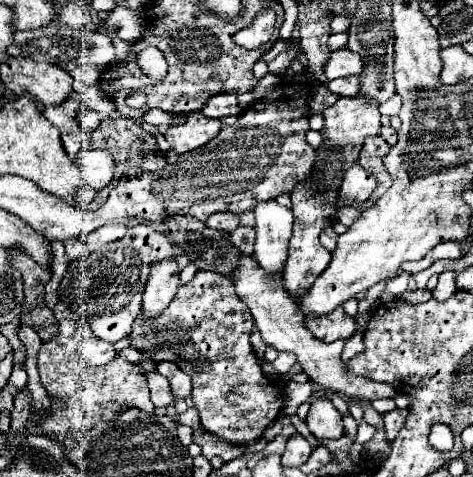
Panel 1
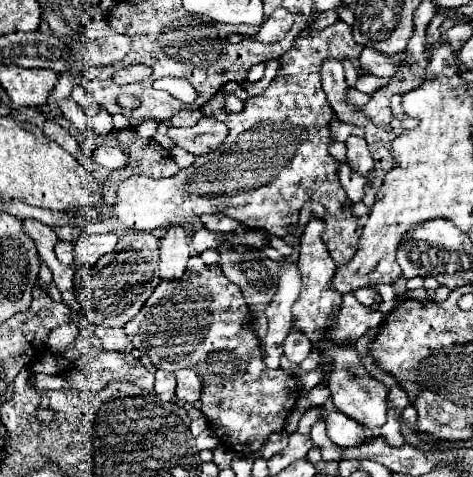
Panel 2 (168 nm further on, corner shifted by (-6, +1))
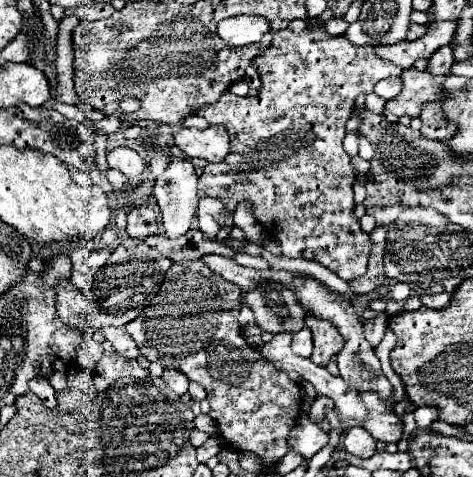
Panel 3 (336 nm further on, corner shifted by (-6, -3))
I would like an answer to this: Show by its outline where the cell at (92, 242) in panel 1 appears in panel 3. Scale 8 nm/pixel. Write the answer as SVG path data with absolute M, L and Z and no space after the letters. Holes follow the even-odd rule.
M85 245L77 247L69 253L73 261L73 271L71 271L71 285L75 285L82 293L91 290L95 273L99 267L103 267L109 259L111 251L109 249L97 249L89 251Z

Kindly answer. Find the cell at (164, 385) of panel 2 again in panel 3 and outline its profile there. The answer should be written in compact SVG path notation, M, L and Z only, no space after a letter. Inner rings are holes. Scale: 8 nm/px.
M165 369L165 371L163 371L163 381L165 381L177 395L187 393L187 389L189 389L189 379L187 379L187 375L181 373L181 371Z

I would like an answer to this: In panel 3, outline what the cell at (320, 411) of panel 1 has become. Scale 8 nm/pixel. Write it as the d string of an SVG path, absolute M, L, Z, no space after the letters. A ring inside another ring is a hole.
M351 427L351 429L345 433L341 447L343 447L347 453L351 453L351 455L369 459L369 457L373 457L373 453L377 451L377 439L371 437L363 427Z

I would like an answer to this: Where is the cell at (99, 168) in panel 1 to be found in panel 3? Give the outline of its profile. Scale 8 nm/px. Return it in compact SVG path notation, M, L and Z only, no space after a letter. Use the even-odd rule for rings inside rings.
M117 147L115 151L111 151L107 155L107 161L109 161L109 165L113 169L119 169L123 175L127 175L129 181L137 179L147 167L145 159L137 151L127 149L127 147Z

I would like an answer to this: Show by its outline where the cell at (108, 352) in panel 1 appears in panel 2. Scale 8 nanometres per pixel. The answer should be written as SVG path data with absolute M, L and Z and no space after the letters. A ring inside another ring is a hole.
M97 327L97 337L103 341L105 351L121 351L121 353L131 353L133 345L129 343L127 335L123 329L105 329Z

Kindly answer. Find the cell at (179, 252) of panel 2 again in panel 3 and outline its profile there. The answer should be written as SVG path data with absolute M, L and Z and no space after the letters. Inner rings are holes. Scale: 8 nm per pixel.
M169 155L169 165L167 165L167 169L155 179L155 183L153 183L153 193L155 193L157 203L159 203L159 209L161 209L163 227L165 227L167 237L169 237L169 239L175 239L175 237L185 235L185 233L191 229L191 221L193 221L193 215L195 215L195 211L197 211L197 201L199 201L195 167L193 167L193 163L189 161L187 155L183 155L183 157L173 157L173 155Z

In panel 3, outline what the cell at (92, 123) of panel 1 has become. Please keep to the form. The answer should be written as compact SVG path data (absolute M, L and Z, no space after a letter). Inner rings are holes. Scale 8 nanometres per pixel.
M107 115L103 121L95 123L95 127L101 129L105 135L113 135L113 133L117 133L117 131L121 129L121 125L123 125L123 121L117 119L115 115Z

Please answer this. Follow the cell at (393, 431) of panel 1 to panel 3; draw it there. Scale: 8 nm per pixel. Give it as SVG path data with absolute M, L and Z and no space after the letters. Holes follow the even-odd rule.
M423 405L423 407L417 407L415 411L415 421L419 429L427 429L437 419L439 419L439 409L435 409L435 405L427 405L427 407Z

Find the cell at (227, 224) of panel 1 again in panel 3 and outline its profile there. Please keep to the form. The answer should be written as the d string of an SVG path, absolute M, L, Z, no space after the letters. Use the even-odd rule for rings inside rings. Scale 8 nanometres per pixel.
M203 197L199 199L197 207L197 219L199 219L199 229L209 237L215 239L219 233L219 225L229 217L225 205L219 199L213 197Z

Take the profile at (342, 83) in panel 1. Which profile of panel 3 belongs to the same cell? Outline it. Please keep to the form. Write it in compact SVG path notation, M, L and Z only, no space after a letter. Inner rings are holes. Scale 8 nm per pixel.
M387 77L387 79L383 79L383 81L379 81L375 85L375 93L379 97L383 97L385 101L389 101L389 99L393 99L393 97L399 95L401 87L403 87L401 85L401 77Z

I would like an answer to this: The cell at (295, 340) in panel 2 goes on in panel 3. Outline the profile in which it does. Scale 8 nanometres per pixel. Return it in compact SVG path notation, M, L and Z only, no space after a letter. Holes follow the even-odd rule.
M301 329L293 335L293 351L301 357L311 357L313 353L313 341L311 341L311 329Z

